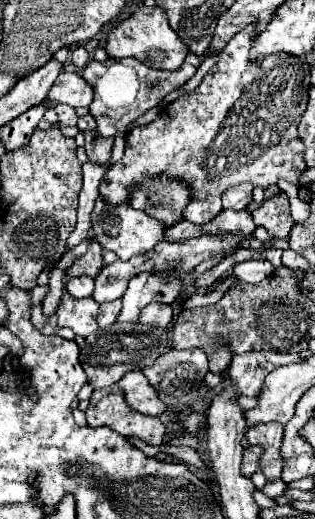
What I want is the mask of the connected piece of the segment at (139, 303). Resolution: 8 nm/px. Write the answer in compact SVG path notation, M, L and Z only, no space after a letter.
M150 273L136 275L122 297L124 305L116 321L120 323L136 323L140 317L140 311L152 303L174 303L180 293L180 279L178 277L158 277Z

